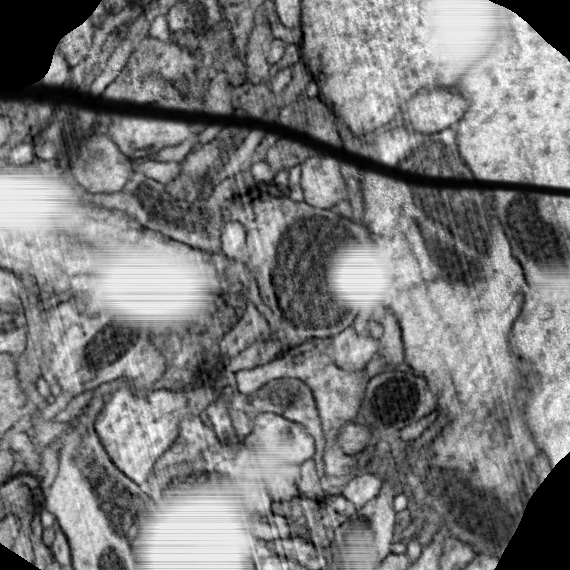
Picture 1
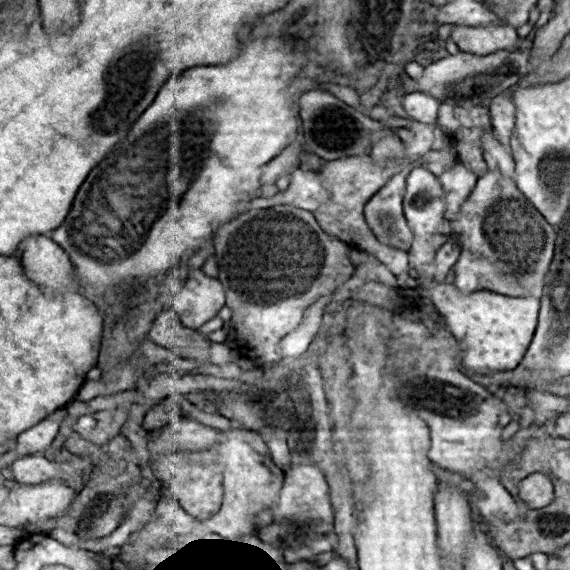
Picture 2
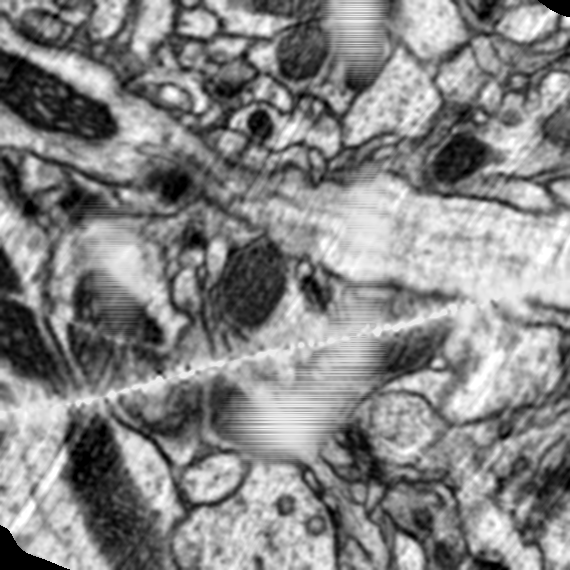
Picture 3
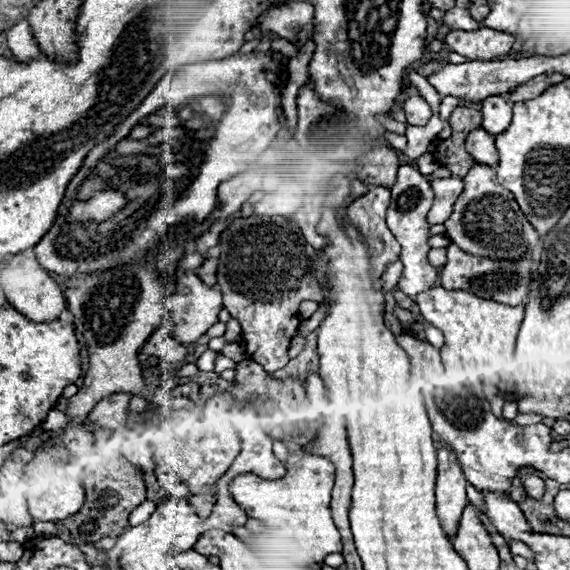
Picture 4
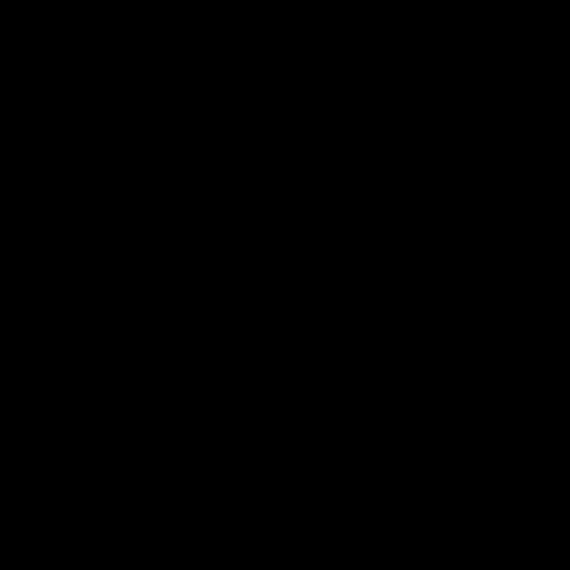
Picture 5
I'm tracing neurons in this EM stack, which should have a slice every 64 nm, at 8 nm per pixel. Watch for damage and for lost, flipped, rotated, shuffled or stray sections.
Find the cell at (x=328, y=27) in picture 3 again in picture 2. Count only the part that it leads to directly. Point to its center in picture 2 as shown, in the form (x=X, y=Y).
(x=497, y=223)

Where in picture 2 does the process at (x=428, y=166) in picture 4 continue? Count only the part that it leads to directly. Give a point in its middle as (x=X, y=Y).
(x=384, y=213)

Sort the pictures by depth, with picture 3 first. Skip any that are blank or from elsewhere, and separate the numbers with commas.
3, 4, 2, 1

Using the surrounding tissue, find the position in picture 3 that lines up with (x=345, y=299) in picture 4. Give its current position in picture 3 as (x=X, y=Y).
(x=315, y=222)

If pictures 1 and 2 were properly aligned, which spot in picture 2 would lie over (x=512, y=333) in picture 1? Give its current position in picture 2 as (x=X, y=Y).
(x=221, y=60)

